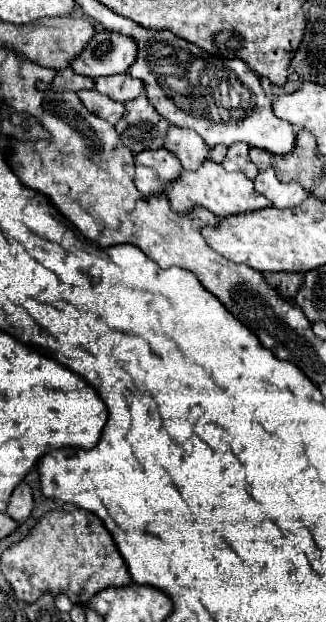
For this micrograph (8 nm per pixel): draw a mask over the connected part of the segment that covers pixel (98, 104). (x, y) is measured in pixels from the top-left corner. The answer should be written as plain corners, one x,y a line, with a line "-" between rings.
96,89
78,91
78,97
80,97
80,101
84,103
84,107
90,113
94,113
98,117
104,117
110,125
116,125
120,121
122,113
124,113
124,105
122,103
118,103
118,101
102,95
102,93
98,93

